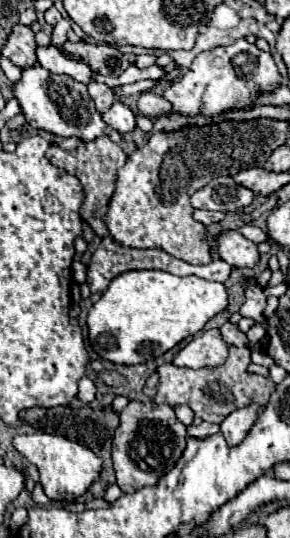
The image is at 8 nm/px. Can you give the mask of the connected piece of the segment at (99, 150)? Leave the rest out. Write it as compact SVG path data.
M101 136L97 140L91 140L91 142L83 142L79 148L75 150L63 150L59 148L57 144L51 144L49 150L47 150L47 160L57 166L57 168L65 168L69 174L73 174L75 178L79 178L81 186L83 186L83 204L81 204L81 218L95 230L97 236L105 238L109 236L107 234L107 228L103 224L103 216L107 212L107 204L111 200L111 194L115 190L115 178L117 178L117 168L121 168L127 160L125 152L113 144L109 140L109 136Z

